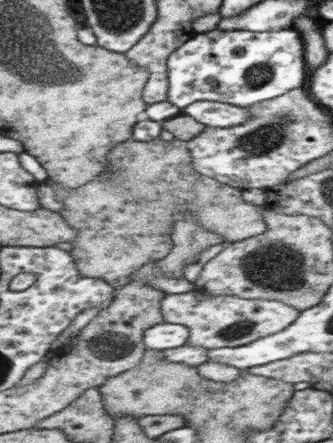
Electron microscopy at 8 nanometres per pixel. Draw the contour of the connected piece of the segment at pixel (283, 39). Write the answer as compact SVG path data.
M216 28L197 33L168 59L168 99L181 109L198 101L223 102L246 109L276 99L304 82L302 41L295 28L278 32L222 32Z

